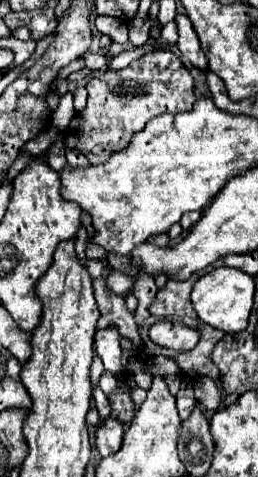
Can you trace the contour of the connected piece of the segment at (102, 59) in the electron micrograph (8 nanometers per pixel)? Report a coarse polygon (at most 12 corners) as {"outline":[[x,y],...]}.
{"outline":[[89,52],[85,56],[87,68],[99,70],[107,66],[107,52]]}

